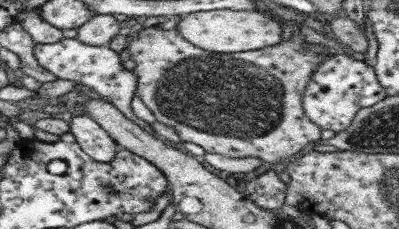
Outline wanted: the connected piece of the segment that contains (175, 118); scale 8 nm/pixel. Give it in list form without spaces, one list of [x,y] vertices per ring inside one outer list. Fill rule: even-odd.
[[[157,26],[149,28],[144,27],[139,33],[139,36],[133,40],[129,40],[124,54],[130,57],[136,64],[133,68],[135,75],[139,77],[139,86],[135,90],[135,95],[139,96],[142,102],[151,110],[156,120],[171,126],[179,134],[179,138],[185,142],[193,142],[197,146],[201,146],[205,153],[220,154],[228,156],[229,158],[243,158],[246,156],[254,156],[261,160],[261,162],[270,162],[277,164],[281,160],[288,160],[293,156],[298,156],[302,151],[305,151],[304,146],[308,142],[313,142],[319,139],[320,128],[315,126],[305,114],[303,114],[303,106],[301,106],[301,93],[311,77],[311,71],[317,67],[317,63],[331,54],[315,54],[315,52],[307,52],[307,43],[298,28],[294,29],[290,39],[287,41],[280,40],[277,44],[266,46],[262,49],[250,50],[243,53],[216,53],[209,50],[203,50],[201,47],[195,47],[194,43],[189,42],[187,38],[183,38],[179,34],[177,28],[163,30]]]

